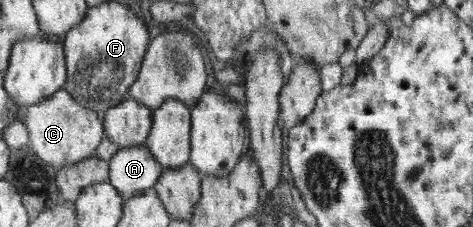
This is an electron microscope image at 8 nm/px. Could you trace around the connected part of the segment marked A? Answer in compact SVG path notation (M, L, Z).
M146 142L136 147L122 147L110 160L109 182L127 200L155 187L164 169Z

